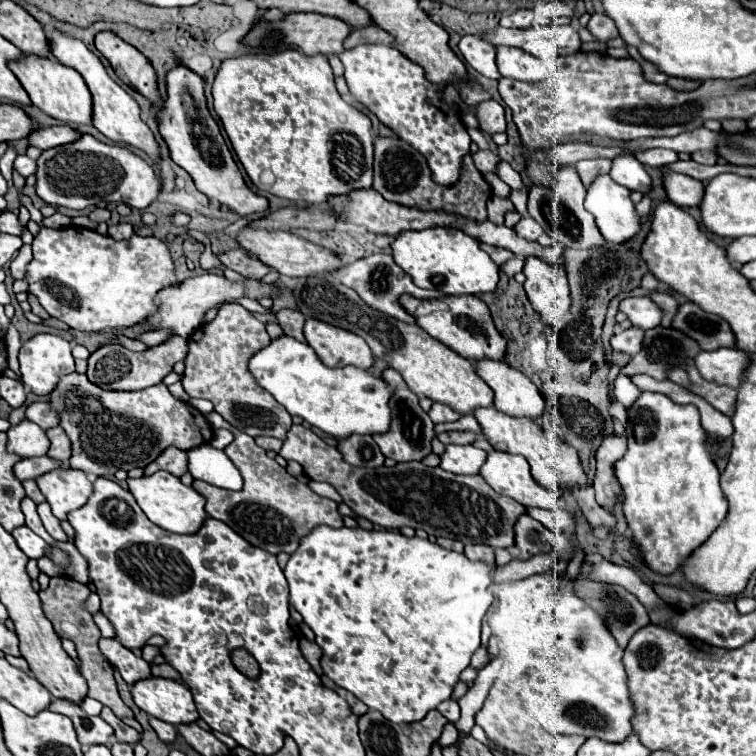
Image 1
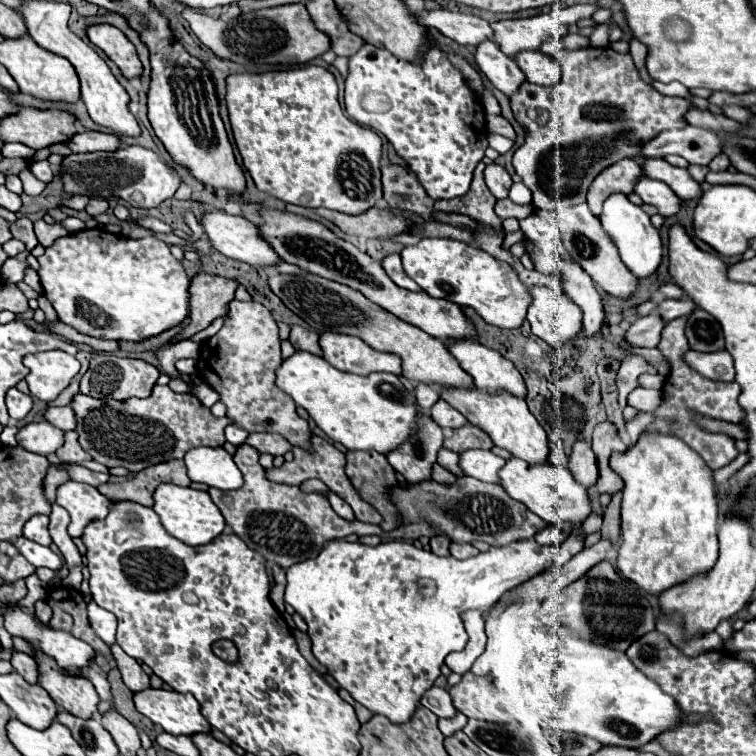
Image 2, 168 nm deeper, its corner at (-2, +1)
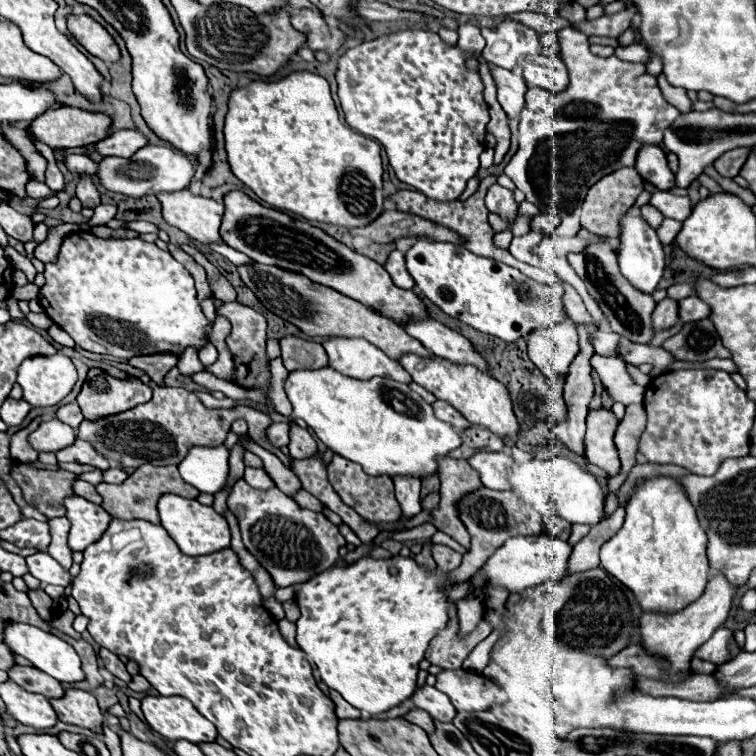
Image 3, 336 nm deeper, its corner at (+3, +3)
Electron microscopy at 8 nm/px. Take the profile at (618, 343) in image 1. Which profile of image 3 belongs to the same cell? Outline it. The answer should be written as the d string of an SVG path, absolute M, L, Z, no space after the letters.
M671 298L661 300L661 302L655 306L655 312L653 312L653 316L651 316L651 322L653 322L655 332L671 328L671 326L677 322L677 302L671 300Z

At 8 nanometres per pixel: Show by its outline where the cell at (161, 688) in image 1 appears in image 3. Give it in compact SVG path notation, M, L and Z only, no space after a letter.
M147 694L141 700L141 710L149 726L171 742L189 740L199 744L213 742L217 736L217 728L187 698Z

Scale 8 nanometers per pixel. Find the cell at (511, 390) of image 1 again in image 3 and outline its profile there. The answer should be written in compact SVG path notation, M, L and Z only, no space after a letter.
M427 318L427 320L415 320L403 326L413 338L421 340L421 344L435 352L435 356L445 358L457 366L463 364L473 364L477 368L481 368L483 372L491 372L491 368L487 368L487 360L483 360L483 356L479 356L479 352L475 352L475 346L459 332L447 328L445 324Z

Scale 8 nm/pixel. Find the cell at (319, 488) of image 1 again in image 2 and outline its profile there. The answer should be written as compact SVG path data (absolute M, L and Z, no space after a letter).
M330 492L330 494L328 494L328 500L330 500L330 504L332 504L332 508L334 508L336 514L344 516L346 520L354 520L354 512L352 512L352 508L350 508L342 498L338 498L334 492Z

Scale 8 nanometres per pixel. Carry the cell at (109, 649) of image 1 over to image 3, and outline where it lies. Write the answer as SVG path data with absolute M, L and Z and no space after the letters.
M101 648L99 656L101 656L105 668L107 668L111 674L115 674L115 676L117 676L119 680L123 680L123 682L131 682L131 674L127 672L127 668L125 668L125 664L119 660L119 656L115 656L115 654L109 652L107 648Z

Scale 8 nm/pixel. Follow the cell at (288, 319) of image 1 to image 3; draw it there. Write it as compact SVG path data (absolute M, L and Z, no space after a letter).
M283 336L281 358L289 372L301 368L323 368L327 366L327 354L321 344L297 336Z

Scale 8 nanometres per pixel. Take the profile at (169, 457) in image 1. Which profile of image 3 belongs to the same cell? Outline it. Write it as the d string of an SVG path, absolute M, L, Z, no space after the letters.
M143 464L139 470L135 470L133 474L129 474L129 478L123 484L97 484L95 486L97 492L101 494L103 502L101 506L113 516L113 518L123 518L123 520L133 520L133 518L143 518L149 522L159 522L157 520L157 500L161 494L165 492L173 492L185 498L197 498L199 490L191 488L191 484L187 484L181 476L177 466L151 466L151 464Z

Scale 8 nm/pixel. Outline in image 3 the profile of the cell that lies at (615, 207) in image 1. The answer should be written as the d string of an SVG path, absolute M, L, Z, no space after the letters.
M625 212L619 218L619 268L621 274L641 292L651 294L655 290L655 286L659 284L661 276L663 276L663 268L665 268L665 254L663 254L663 244L657 238L657 232L635 212Z

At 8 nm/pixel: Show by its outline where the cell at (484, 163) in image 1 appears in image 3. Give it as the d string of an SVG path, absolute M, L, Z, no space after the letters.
M493 184L489 190L487 190L487 196L485 196L485 204L491 212L497 212L501 216L505 216L509 222L515 218L517 214L517 202L513 200L513 192L499 186L499 184Z

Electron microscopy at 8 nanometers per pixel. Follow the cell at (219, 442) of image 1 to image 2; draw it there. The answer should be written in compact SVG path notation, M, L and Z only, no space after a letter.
M230 424L230 426L226 428L226 440L228 440L230 444L240 446L240 444L244 444L244 440L246 440L246 438L248 438L248 432L246 432L244 428L234 426L234 424Z

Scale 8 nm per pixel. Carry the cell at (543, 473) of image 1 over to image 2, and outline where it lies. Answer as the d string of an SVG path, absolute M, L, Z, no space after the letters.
M442 388L440 398L446 400L458 412L462 412L470 424L484 430L496 446L510 450L516 458L532 462L532 464L540 464L540 462L548 460L546 434L544 434L542 426L536 422L536 418L530 414L524 398L518 398L504 390L496 392L496 394L488 394L478 388L468 388L468 390L466 388L448 388L448 390Z

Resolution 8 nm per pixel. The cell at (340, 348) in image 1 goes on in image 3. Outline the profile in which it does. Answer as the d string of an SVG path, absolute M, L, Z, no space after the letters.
M329 338L323 342L329 356L329 366L345 376L369 380L373 376L387 376L397 382L411 382L411 374L397 362L391 360L381 348L361 338Z

